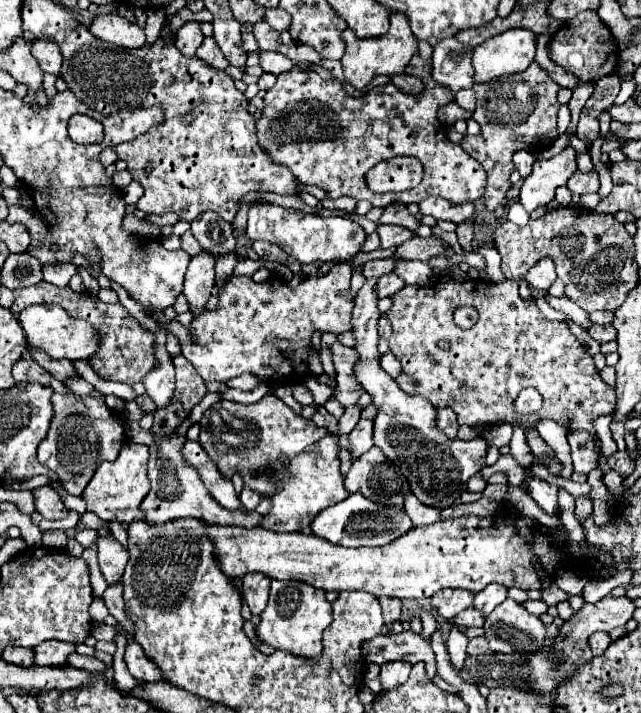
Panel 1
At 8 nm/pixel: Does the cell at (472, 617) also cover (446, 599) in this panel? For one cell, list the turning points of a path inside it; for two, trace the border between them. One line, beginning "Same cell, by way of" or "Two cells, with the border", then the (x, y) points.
Two cells, with the border (450, 621), (457, 614), (459, 614), (459, 612), (463, 612), (463, 610), (468, 610), (469, 608), (474, 607)

